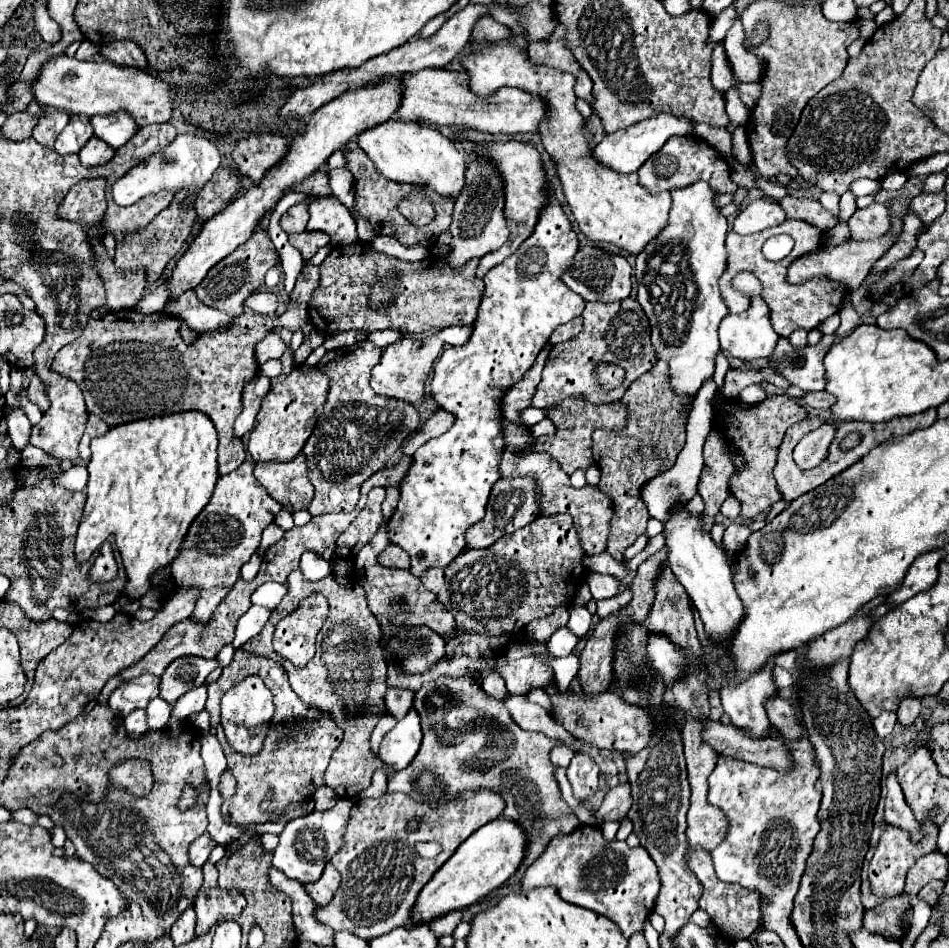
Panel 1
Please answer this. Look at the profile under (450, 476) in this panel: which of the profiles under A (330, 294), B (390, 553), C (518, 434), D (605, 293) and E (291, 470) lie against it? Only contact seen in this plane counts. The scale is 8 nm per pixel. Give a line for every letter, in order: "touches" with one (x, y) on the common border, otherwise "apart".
A: touches (480, 300)
B: touches (405, 551)
C: touches (503, 435)
D: touches (565, 284)
E: apart

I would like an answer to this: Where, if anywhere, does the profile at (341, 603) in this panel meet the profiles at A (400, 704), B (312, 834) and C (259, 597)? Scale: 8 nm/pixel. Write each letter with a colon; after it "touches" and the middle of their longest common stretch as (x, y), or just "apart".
A: touches (384, 699)
B: touches (346, 798)
C: touches (281, 600)

